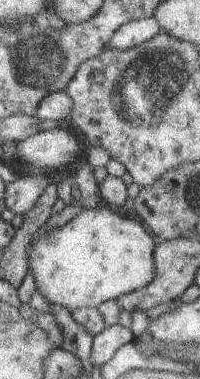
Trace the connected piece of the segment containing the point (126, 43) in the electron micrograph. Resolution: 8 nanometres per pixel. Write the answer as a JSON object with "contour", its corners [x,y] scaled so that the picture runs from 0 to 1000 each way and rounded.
{"contour":[[[770,42],[660,53],[600,69],[525,113],[520,132],[655,132],[725,108],[755,106],[805,84]]]}

